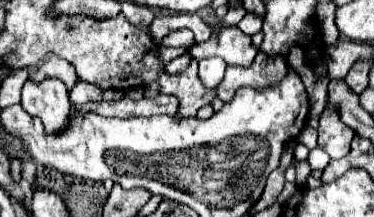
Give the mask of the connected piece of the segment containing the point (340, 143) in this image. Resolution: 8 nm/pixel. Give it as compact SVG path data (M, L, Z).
M327 105L321 119L319 119L319 141L317 145L331 157L331 159L341 159L347 155L351 139L355 137L355 131L347 127L335 105Z

